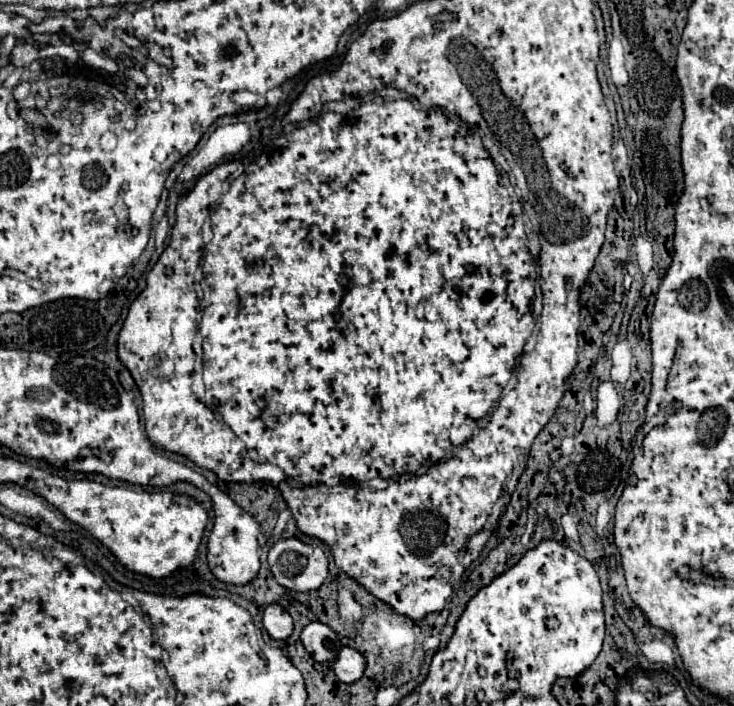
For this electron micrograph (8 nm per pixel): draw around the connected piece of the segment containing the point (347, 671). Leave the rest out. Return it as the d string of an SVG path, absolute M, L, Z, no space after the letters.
M341 647L341 653L337 653L337 661L333 661L331 667L343 683L355 683L363 675L365 659L359 651L349 649L349 647Z

